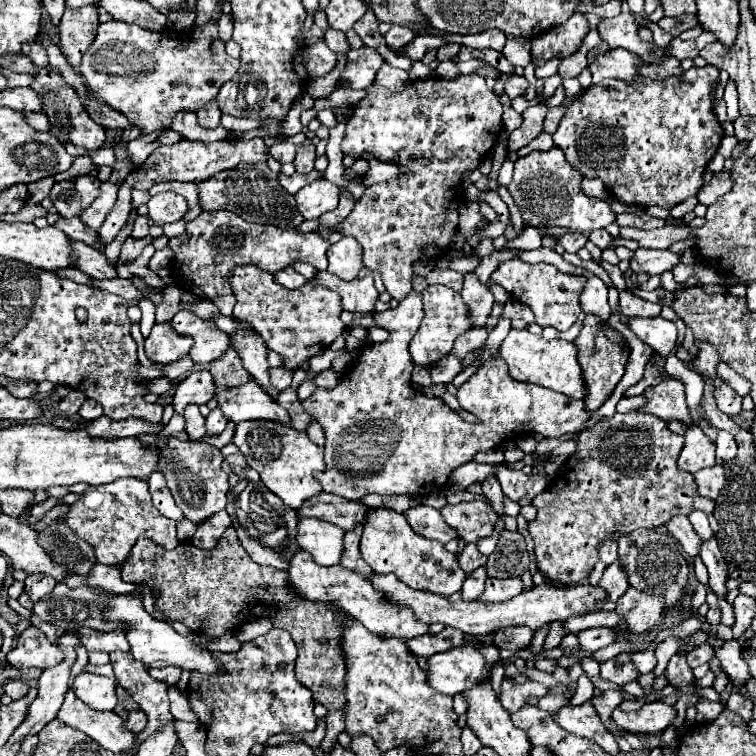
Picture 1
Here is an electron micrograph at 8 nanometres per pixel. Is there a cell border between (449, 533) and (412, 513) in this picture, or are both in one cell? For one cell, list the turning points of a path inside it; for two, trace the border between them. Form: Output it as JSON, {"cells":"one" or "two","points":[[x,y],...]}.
{"cells":"one","points":[[431,521]]}

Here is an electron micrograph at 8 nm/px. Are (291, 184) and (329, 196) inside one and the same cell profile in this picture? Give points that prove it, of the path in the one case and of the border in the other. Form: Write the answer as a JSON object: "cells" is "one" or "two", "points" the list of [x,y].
{"cells":"two","points":[[294,195],[303,186],[307,186],[307,184],[311,184],[311,182],[323,176]]}

